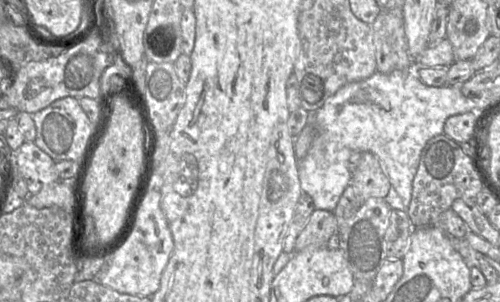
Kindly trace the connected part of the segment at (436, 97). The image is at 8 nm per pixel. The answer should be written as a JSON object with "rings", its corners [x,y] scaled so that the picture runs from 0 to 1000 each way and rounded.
{"rings":[[[820,225],[790,228],[774,245],[752,235],[734,262],[684,285],[640,361],[620,377],[618,404],[630,421],[632,447],[614,513],[596,533],[604,636],[624,656],[630,692],[666,702],[690,623],[702,609],[704,573],[696,563],[702,503],[740,503],[758,530],[782,616],[814,695],[824,656],[826,596],[852,474],[866,454],[888,444],[888,411],[898,387],[952,368],[950,338],[924,311],[924,281],[856,285],[838,262],[830,228]]]}

